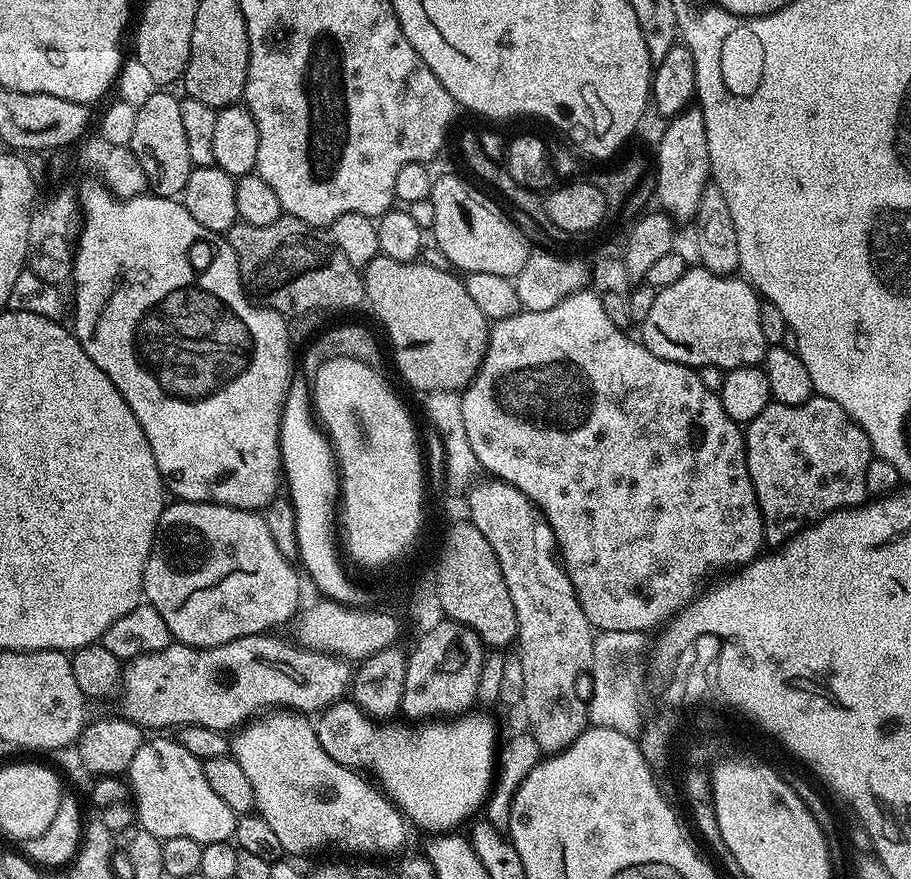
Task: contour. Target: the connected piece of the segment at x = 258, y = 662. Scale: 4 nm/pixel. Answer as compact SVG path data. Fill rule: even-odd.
M261 634L243 636L213 648L191 648L188 644L173 642L160 652L142 654L123 665L119 711L124 719L145 730L176 730L183 725L192 725L228 734L269 710L319 714L337 700L345 699L354 675L353 665L343 656L332 656L288 640L279 640L276 634Z

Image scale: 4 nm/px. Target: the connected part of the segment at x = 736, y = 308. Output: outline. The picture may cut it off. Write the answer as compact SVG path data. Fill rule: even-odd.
M701 266L689 267L674 286L657 291L654 306L650 306L650 314L646 314L638 332L644 347L663 360L697 370L706 366L750 368L763 361L766 351L758 319L761 303L747 279L736 274L719 276Z

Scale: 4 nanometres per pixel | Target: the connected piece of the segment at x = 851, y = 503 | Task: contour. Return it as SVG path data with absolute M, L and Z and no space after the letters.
M815 394L798 406L770 402L758 418L747 424L743 434L750 478L762 514L765 545L782 546L791 536L797 536L823 516L839 508L859 508L869 499L868 463L874 460L870 438L866 438L838 402Z

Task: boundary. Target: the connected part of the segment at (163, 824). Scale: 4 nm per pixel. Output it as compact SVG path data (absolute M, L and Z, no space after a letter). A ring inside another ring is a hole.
M176 738L170 740L152 740L145 739L144 745L138 750L138 754L134 754L134 762L128 767L126 773L127 779L132 779L132 792L136 795L136 806L134 805L135 815L140 815L139 827L143 831L154 834L163 842L166 838L194 838L194 842L205 845L210 842L222 842L223 840L231 841L236 831L237 813L230 810L230 806L226 806L226 802L222 802L222 798L218 798L218 794L214 794L214 790L210 790L210 782L206 782L206 774L204 773L204 765L202 761L195 757L190 750L184 749Z

